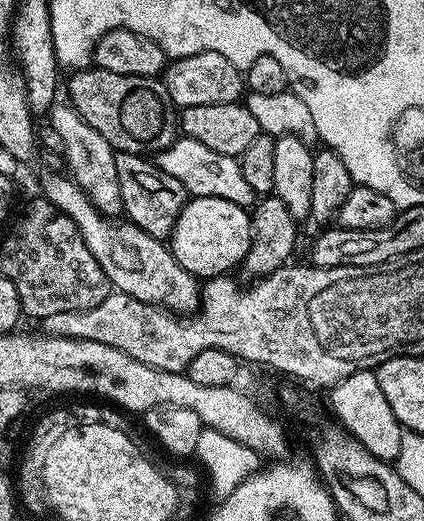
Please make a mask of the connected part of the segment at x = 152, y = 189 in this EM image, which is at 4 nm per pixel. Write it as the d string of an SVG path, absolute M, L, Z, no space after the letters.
M116 152L117 178L121 184L122 215L130 223L135 224L145 234L166 241L175 228L177 218L183 207L187 205L189 194L177 182L177 178L169 178L154 163L149 164L142 155L134 152Z

